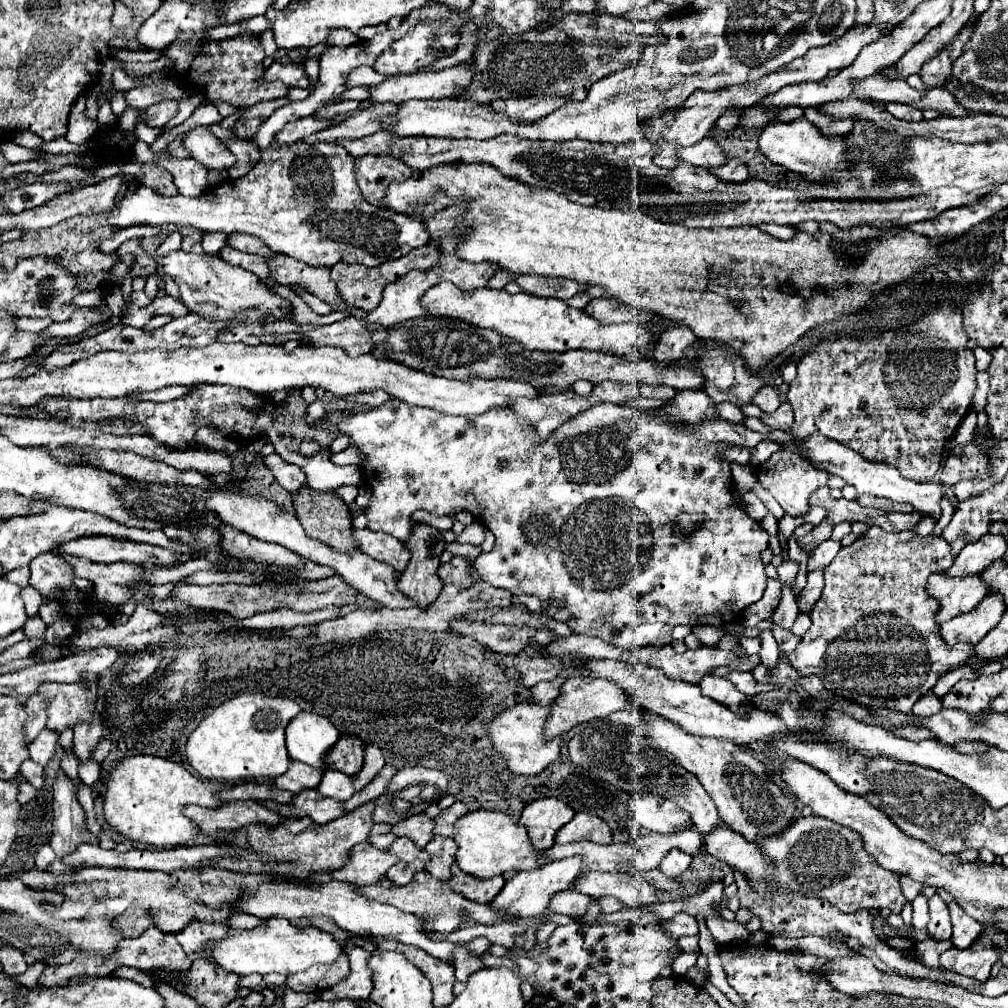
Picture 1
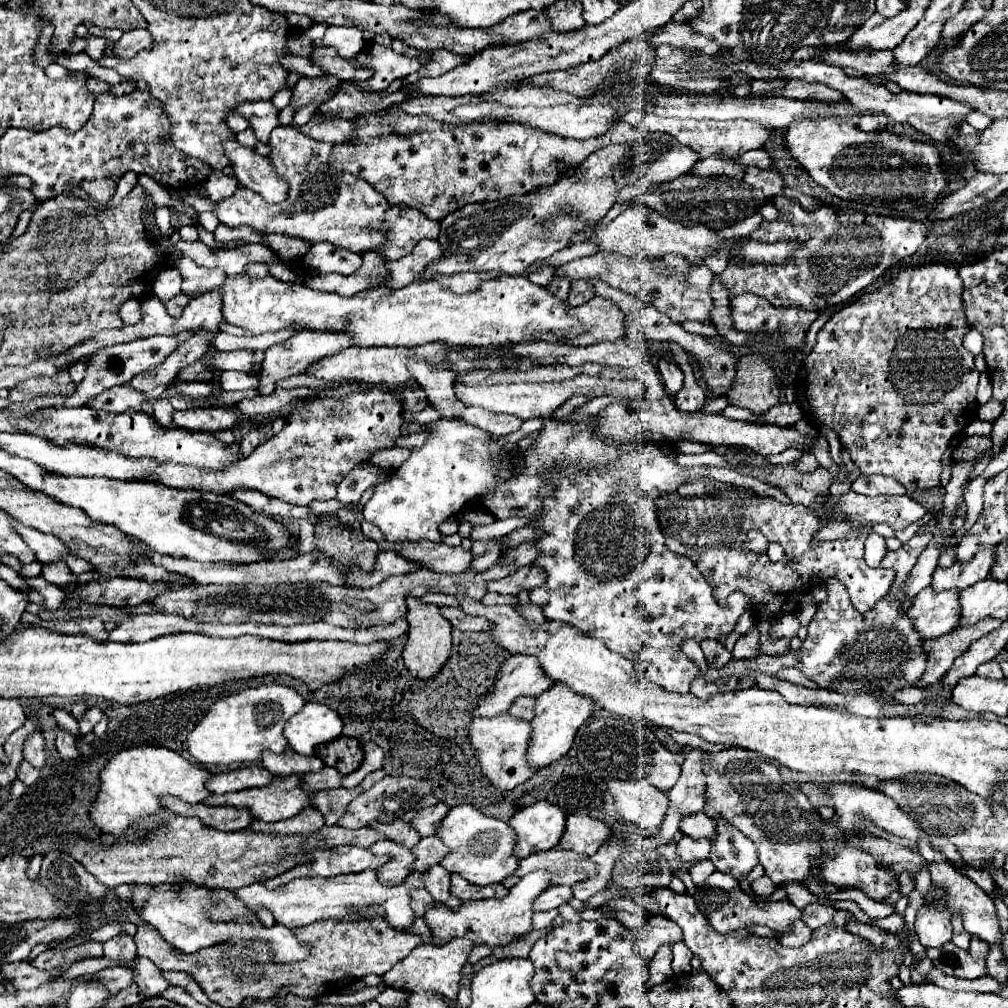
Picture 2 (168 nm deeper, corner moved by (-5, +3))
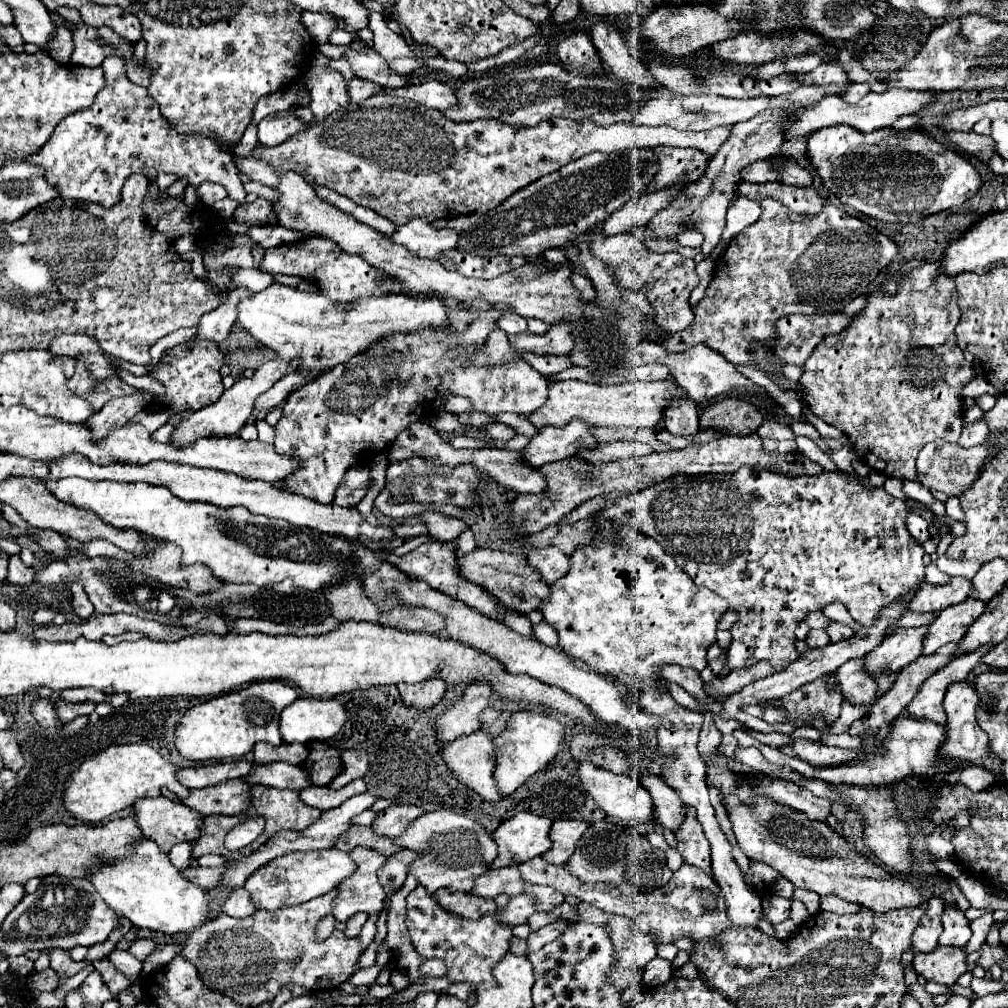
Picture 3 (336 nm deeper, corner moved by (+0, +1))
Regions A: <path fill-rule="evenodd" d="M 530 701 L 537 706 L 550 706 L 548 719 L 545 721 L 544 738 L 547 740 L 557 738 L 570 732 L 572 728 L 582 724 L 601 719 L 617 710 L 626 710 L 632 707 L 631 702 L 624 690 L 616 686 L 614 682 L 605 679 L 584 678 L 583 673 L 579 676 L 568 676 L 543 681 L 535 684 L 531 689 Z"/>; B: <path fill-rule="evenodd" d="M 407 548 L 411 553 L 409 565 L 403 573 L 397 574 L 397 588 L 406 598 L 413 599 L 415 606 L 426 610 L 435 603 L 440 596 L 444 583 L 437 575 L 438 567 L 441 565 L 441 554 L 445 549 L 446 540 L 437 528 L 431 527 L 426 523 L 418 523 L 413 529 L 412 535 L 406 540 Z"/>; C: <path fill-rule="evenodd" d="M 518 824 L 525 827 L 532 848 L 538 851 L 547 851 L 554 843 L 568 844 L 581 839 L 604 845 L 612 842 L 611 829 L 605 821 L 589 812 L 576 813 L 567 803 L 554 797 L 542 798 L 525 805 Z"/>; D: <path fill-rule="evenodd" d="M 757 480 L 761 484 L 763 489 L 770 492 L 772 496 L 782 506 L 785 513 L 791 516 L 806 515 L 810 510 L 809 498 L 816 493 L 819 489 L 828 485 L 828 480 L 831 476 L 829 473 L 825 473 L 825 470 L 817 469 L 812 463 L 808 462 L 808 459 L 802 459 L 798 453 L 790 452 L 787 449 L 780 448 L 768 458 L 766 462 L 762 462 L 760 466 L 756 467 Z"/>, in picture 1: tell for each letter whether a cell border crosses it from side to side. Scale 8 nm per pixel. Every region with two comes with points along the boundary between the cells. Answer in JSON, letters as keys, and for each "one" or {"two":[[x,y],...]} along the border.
{"A":{"two":[[566,678],[560,685],[558,694],[550,705]]},"B":"one","C":{"two":[[575,812],[573,817],[554,835],[554,842]]},"D":"one"}

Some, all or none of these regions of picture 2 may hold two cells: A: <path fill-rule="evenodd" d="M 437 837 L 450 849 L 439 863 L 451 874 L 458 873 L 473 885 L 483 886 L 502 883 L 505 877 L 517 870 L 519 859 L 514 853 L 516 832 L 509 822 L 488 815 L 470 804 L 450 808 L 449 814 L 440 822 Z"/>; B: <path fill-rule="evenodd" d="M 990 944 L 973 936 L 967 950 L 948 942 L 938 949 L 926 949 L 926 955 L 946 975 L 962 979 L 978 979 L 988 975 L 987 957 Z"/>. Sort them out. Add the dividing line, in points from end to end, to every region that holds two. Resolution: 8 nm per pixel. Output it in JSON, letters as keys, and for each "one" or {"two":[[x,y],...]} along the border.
{"A":"one","B":"one"}

